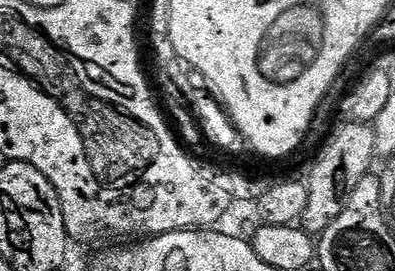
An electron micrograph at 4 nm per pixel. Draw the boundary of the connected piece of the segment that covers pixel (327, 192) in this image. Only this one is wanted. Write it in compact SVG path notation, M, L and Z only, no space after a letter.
M345 121L325 141L325 146L317 153L313 161L313 170L307 176L309 198L307 209L303 211L300 224L306 233L320 235L324 229L331 227L335 219L345 210L345 201L349 190L370 172L369 164L377 157L377 140L373 134L372 124L364 125L354 121Z

